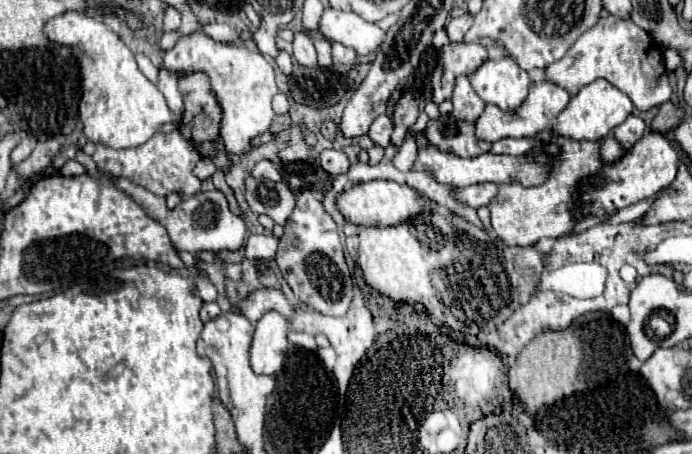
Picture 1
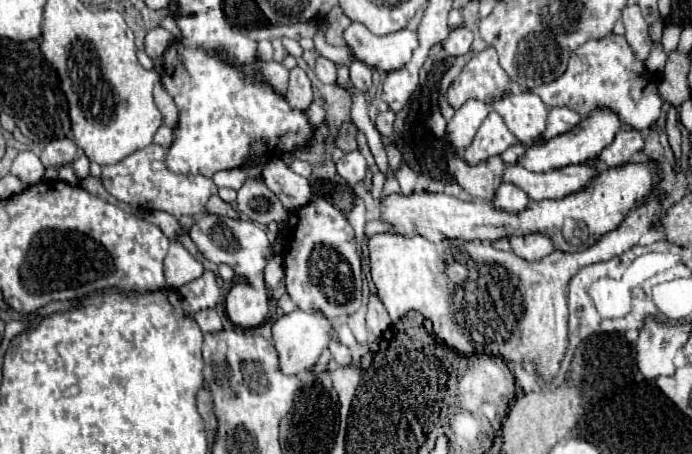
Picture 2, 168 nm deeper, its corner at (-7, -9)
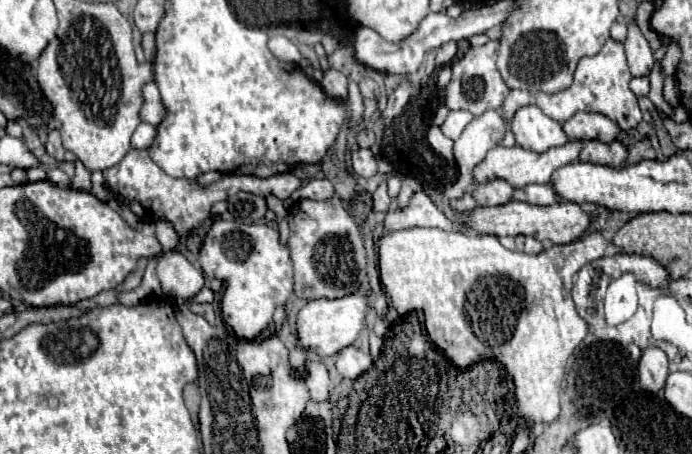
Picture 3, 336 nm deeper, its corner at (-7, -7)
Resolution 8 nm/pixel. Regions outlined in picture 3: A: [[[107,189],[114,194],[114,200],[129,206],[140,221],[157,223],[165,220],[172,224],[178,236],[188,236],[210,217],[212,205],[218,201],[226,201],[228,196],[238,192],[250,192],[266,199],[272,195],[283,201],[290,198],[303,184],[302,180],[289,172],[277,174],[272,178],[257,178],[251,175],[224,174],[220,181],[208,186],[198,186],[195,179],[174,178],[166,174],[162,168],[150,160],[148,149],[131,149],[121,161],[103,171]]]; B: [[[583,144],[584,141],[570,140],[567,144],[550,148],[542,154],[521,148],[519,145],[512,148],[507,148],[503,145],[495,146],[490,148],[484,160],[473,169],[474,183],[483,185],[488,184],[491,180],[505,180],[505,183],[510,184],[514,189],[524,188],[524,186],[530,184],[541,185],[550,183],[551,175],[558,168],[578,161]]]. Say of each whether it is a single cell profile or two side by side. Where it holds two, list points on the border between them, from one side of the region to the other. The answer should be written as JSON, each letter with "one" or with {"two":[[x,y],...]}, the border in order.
{"A":"one","B":"one"}

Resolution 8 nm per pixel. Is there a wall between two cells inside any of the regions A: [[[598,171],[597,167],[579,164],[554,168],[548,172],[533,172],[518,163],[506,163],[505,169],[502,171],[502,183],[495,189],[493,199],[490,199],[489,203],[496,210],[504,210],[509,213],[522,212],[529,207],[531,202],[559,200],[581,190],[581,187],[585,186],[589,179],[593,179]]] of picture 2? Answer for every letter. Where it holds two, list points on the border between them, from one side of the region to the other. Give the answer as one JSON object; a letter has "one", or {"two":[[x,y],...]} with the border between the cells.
{"A":{"two":[[502,183],[507,182],[516,185],[530,202]]}}

